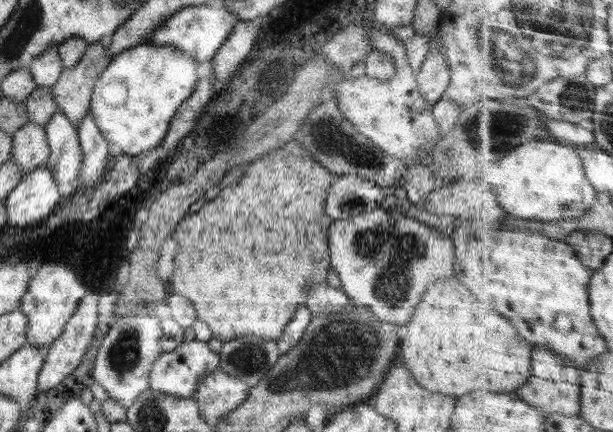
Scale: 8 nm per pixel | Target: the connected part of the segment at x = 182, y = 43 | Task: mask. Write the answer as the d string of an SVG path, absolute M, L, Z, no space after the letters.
M218 4L188 5L170 13L148 37L146 44L152 46L174 46L194 59L196 63L211 62L219 48L224 44L238 18Z

